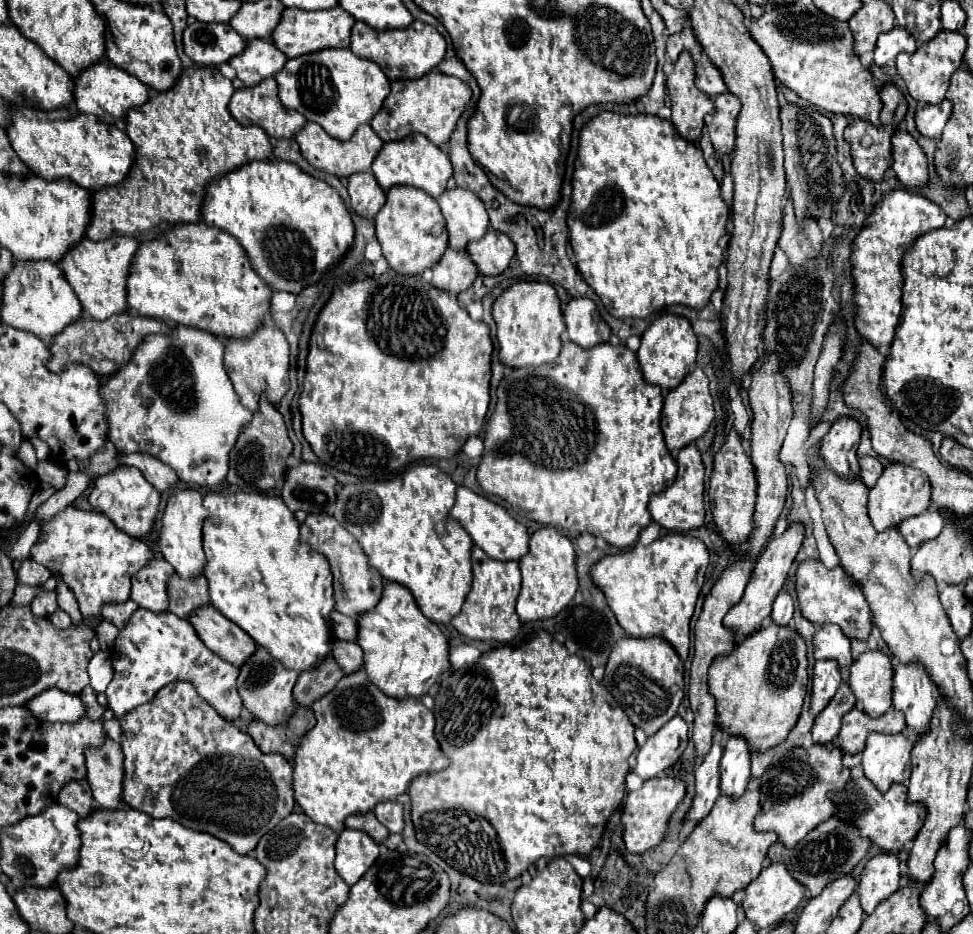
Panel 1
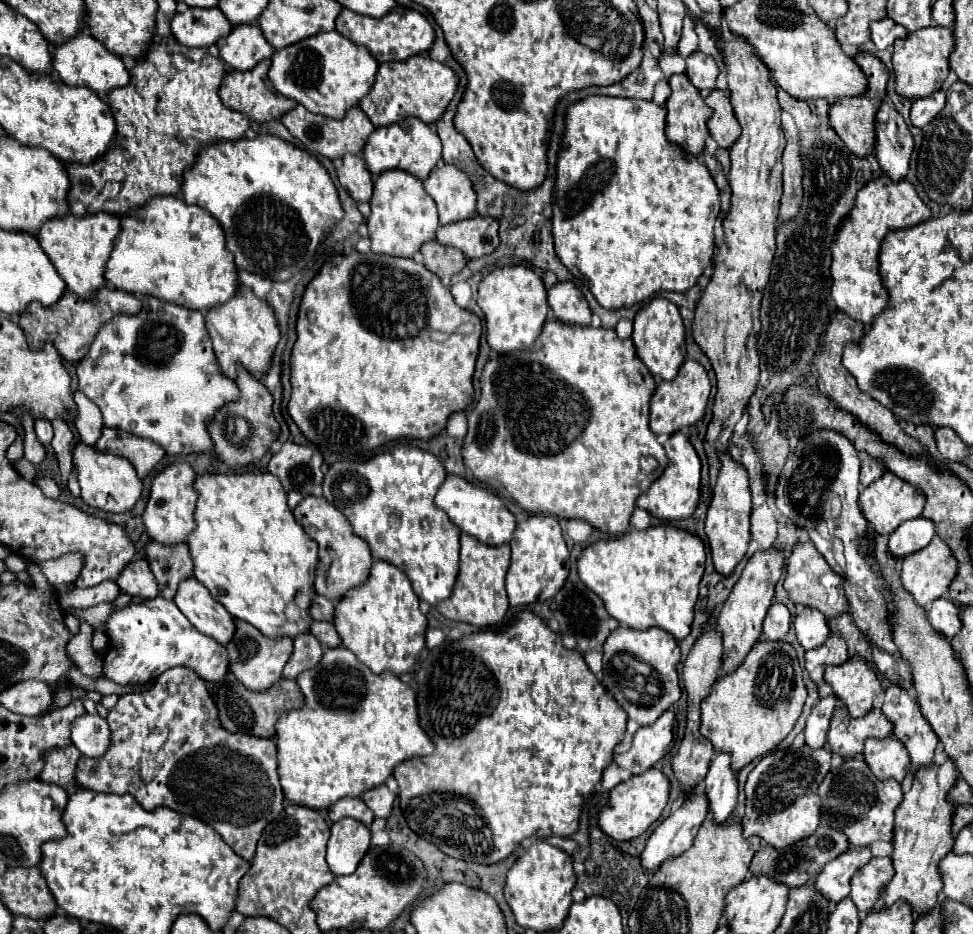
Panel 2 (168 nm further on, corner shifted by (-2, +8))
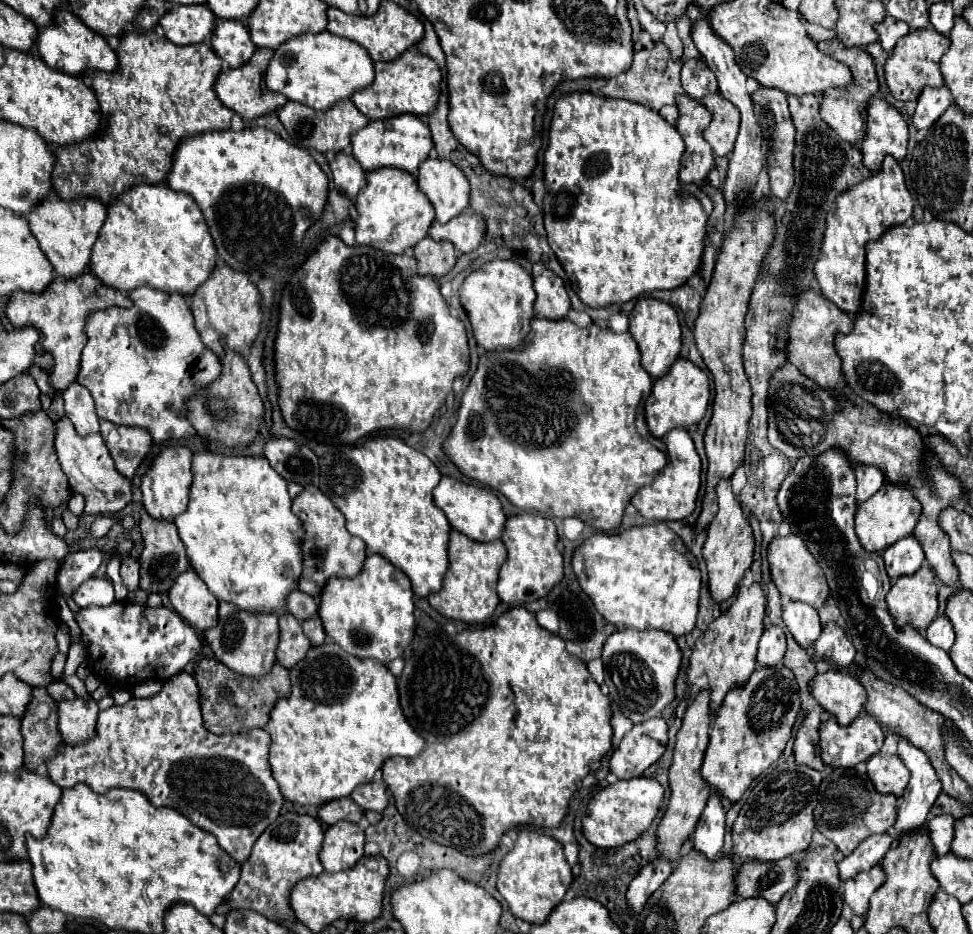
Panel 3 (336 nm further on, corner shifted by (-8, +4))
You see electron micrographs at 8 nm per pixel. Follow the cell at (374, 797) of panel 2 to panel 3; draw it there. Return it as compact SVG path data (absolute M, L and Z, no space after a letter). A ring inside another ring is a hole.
M370 781L370 783L364 783L362 787L354 789L350 793L350 799L354 803L358 803L362 809L372 809L372 811L378 811L382 813L384 807L388 805L388 795L386 795L386 785L382 781Z

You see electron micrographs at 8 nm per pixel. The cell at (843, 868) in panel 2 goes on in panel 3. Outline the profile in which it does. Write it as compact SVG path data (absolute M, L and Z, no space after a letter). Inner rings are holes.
M882 833L882 835L870 835L870 839L864 839L852 855L844 857L840 863L838 863L838 869L840 869L840 879L846 881L846 879L852 879L854 875L858 875L860 871L868 871L870 867L878 865L886 851L890 849L892 845L892 837L888 833Z

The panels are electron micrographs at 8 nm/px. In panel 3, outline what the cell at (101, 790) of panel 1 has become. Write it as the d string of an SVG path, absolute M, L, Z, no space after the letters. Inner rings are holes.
M74 697L60 699L58 703L58 731L62 731L62 739L66 743L80 743L94 735L98 703L94 699Z

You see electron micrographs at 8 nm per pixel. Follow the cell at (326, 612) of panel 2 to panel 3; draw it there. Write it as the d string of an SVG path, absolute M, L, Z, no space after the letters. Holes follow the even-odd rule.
M296 589L286 597L286 611L298 621L306 621L318 613L318 603L314 597Z

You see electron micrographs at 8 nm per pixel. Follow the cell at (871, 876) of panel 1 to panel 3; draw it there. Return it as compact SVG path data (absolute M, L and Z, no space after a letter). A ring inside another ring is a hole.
M874 865L872 869L858 873L854 879L848 879L846 883L842 883L844 901L852 907L856 915L864 915L868 911L870 895L884 883L884 879L886 879L886 873L882 871L880 865Z

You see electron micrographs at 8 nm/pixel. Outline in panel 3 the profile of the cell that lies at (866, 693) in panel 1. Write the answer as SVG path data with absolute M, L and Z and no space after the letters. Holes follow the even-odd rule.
M828 669L812 677L808 689L818 705L832 713L840 725L848 725L858 715L864 715L862 705L866 701L866 691L854 675Z

